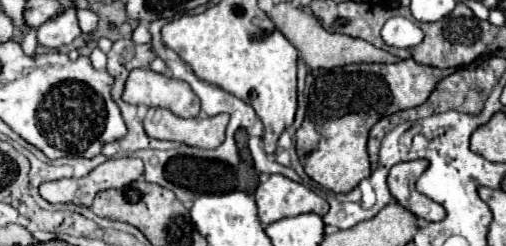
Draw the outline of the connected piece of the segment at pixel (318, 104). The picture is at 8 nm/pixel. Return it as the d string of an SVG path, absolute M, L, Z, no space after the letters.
M403 59L393 65L343 65L335 67L331 71L317 69L307 75L305 95L307 95L307 113L303 119L303 125L297 129L297 155L305 169L305 173L317 181L321 187L335 191L335 193L347 193L365 177L371 175L369 169L369 155L367 155L367 133L369 129L383 117L393 115L403 109L411 109L421 105L431 91L437 87L437 83L447 77L451 69L437 69L427 67L421 63L415 63L413 59Z

